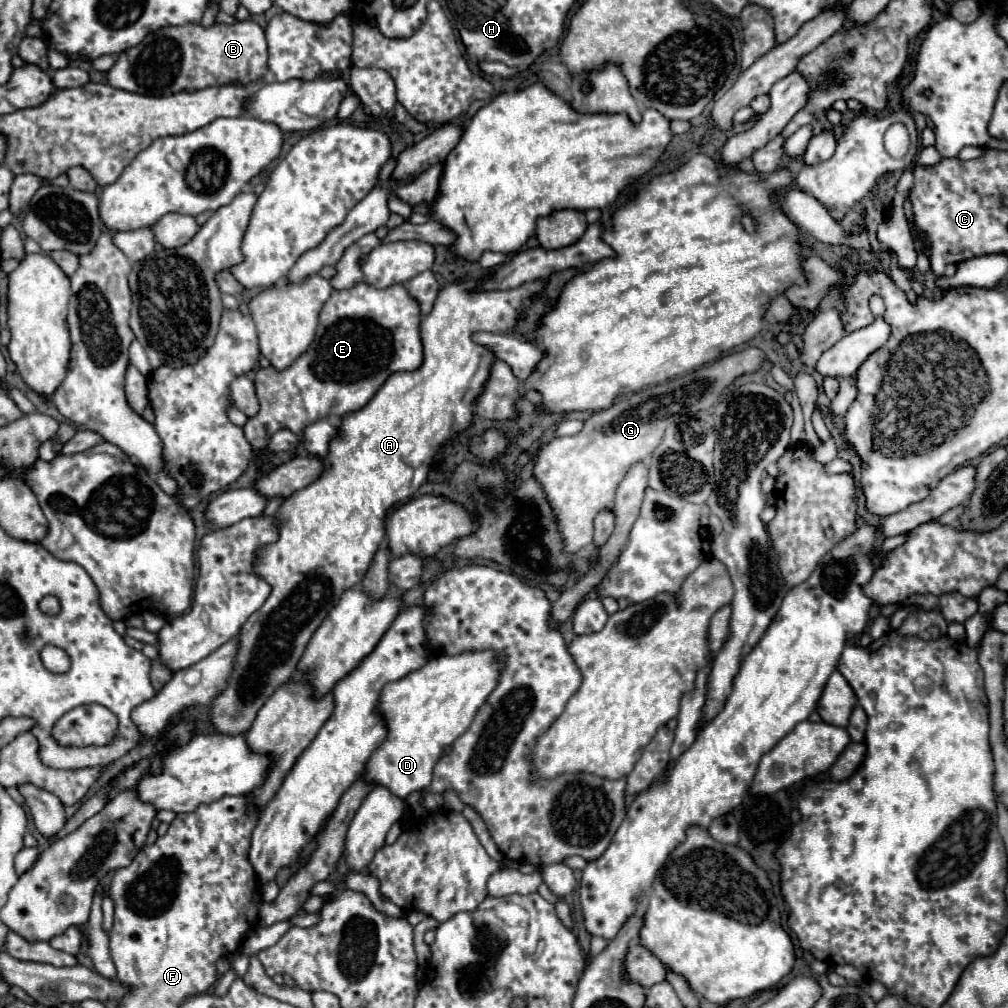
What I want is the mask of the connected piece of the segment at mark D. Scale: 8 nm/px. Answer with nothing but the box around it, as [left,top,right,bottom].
[365,649,505,799]

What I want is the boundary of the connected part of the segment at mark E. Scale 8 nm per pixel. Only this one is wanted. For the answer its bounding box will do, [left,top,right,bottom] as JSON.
[243,283,423,449]

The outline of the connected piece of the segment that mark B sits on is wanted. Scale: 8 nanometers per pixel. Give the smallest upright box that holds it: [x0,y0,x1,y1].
[107,19,265,97]

